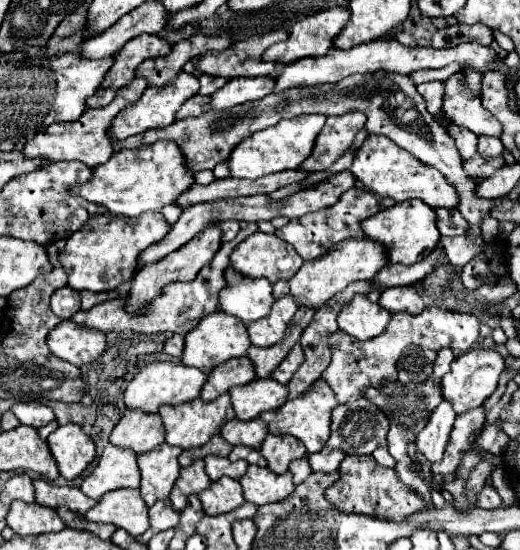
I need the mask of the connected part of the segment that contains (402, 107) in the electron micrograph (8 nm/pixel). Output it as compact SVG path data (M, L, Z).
M377 71L373 75L351 75L351 77L345 77L341 83L333 83L333 85L325 83L321 87L297 87L293 91L285 91L285 95L267 95L261 101L245 103L229 111L207 111L193 119L173 121L169 127L163 127L157 131L143 131L141 135L133 135L129 139L117 141L115 151L135 149L137 139L142 139L141 144L145 145L162 140L175 141L185 153L185 157L189 159L189 167L193 167L193 171L203 171L203 169L213 169L217 163L223 163L245 137L253 135L255 131L277 125L281 119L291 119L305 113L343 115L347 111L363 111L367 115L365 129L369 133L385 135L393 139L397 145L401 145L411 155L415 155L421 163L439 169L445 175L445 179L457 189L457 195L459 195L457 211L471 223L471 229L467 231L467 235L481 235L479 223L483 215L489 213L491 200L477 197L475 193L477 185L463 171L463 159L455 147L455 141L451 139L447 129L427 111L425 99L419 95L409 75Z

